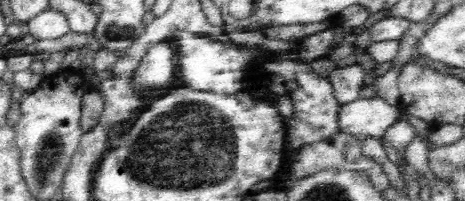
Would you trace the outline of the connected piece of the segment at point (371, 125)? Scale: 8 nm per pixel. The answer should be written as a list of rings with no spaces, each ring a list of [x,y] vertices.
[[[357,99],[340,109],[338,125],[351,136],[381,139],[400,120],[400,115],[398,106],[383,99]]]

